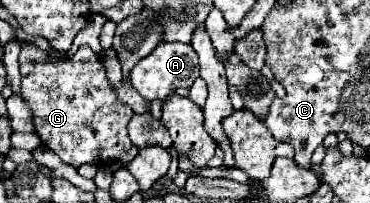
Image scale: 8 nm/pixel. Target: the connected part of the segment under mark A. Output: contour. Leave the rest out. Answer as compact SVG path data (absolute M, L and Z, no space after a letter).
M160 41L156 45L156 49L144 57L140 63L134 65L132 73L130 73L130 81L132 87L146 97L148 101L152 99L166 99L170 93L174 93L178 87L190 87L194 83L194 79L198 77L198 69L196 69L196 51L192 49L192 45L188 43L166 43Z

